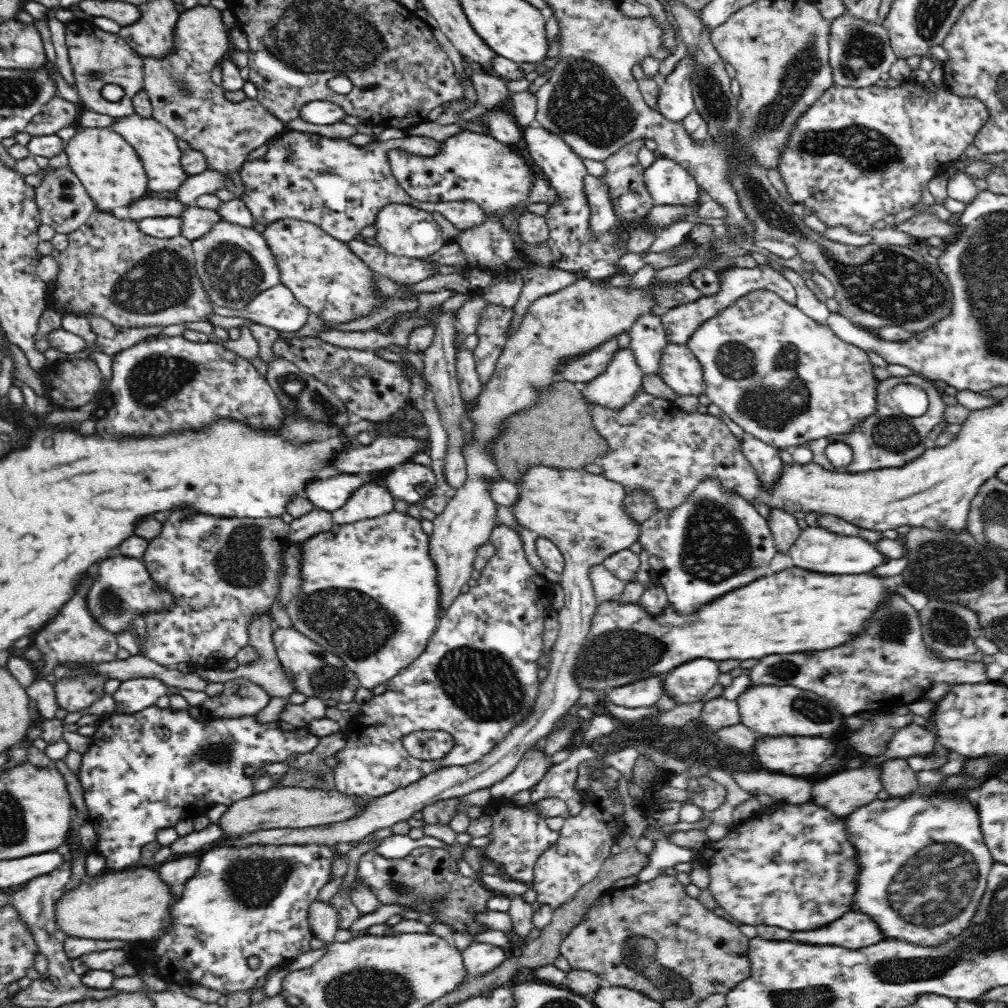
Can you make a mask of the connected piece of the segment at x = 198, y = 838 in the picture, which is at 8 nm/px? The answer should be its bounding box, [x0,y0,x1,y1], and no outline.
[168,823,224,855]

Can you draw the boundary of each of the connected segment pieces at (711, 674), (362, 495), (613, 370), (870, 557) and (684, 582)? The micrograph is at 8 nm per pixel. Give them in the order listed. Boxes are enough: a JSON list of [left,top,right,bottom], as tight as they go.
[[662,660,719,705],[332,478,394,524],[584,348,644,408],[788,527,887,574],[638,479,777,612]]

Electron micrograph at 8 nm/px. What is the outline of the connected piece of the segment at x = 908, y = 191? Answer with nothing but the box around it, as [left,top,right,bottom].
[777,80,988,235]

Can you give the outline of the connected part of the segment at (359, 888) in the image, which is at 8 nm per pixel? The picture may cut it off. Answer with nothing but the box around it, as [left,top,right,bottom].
[338,828,392,915]

